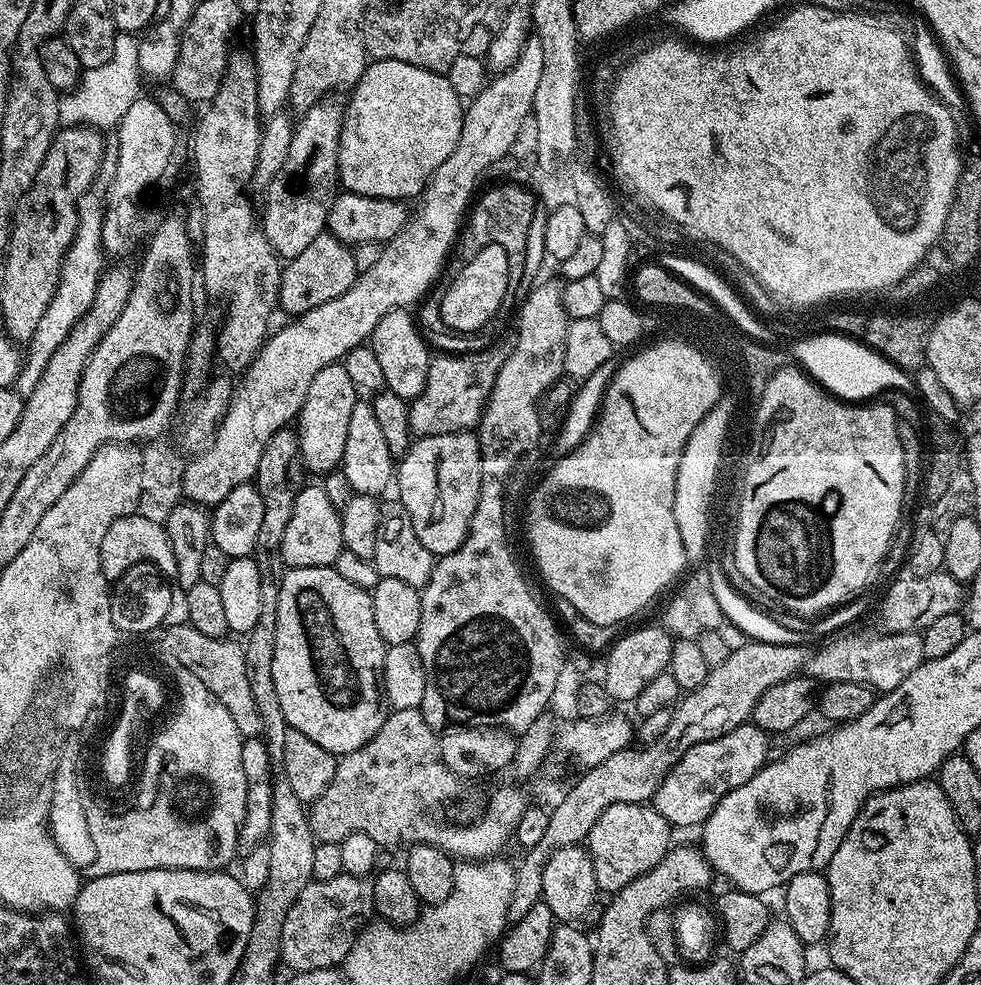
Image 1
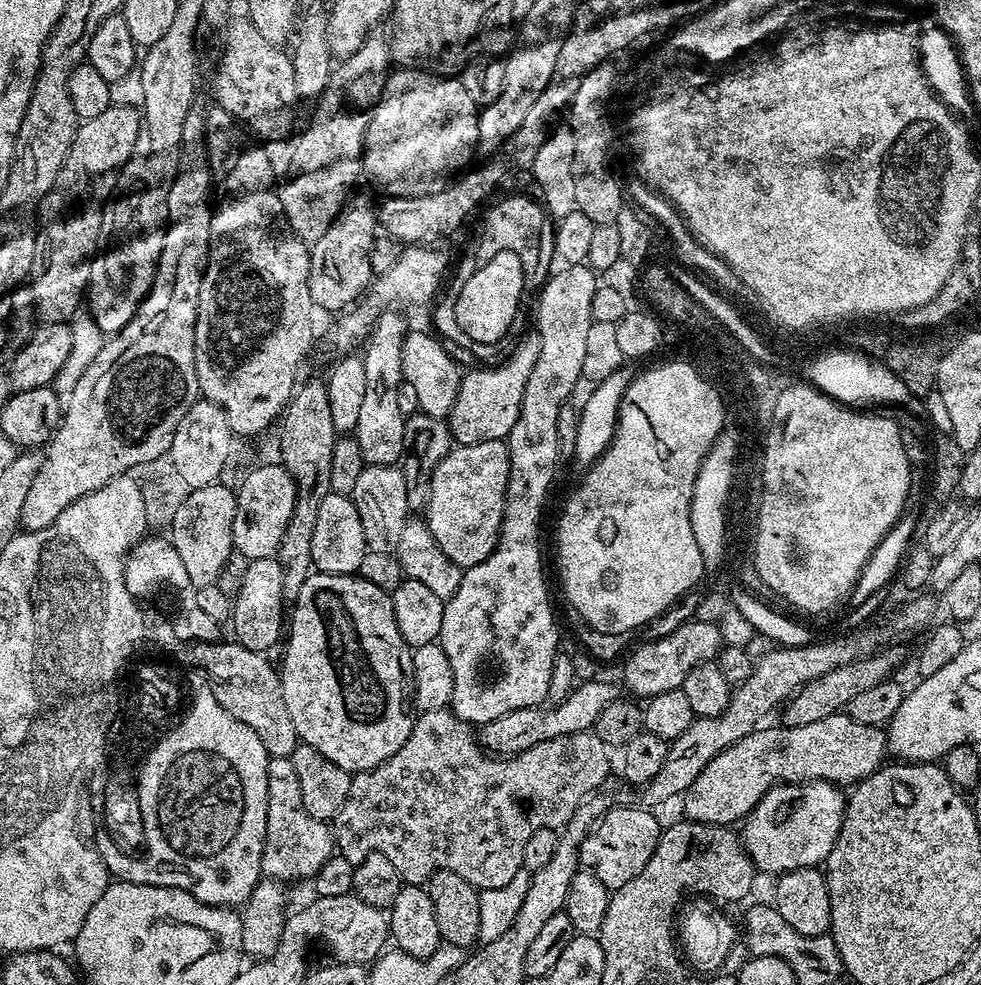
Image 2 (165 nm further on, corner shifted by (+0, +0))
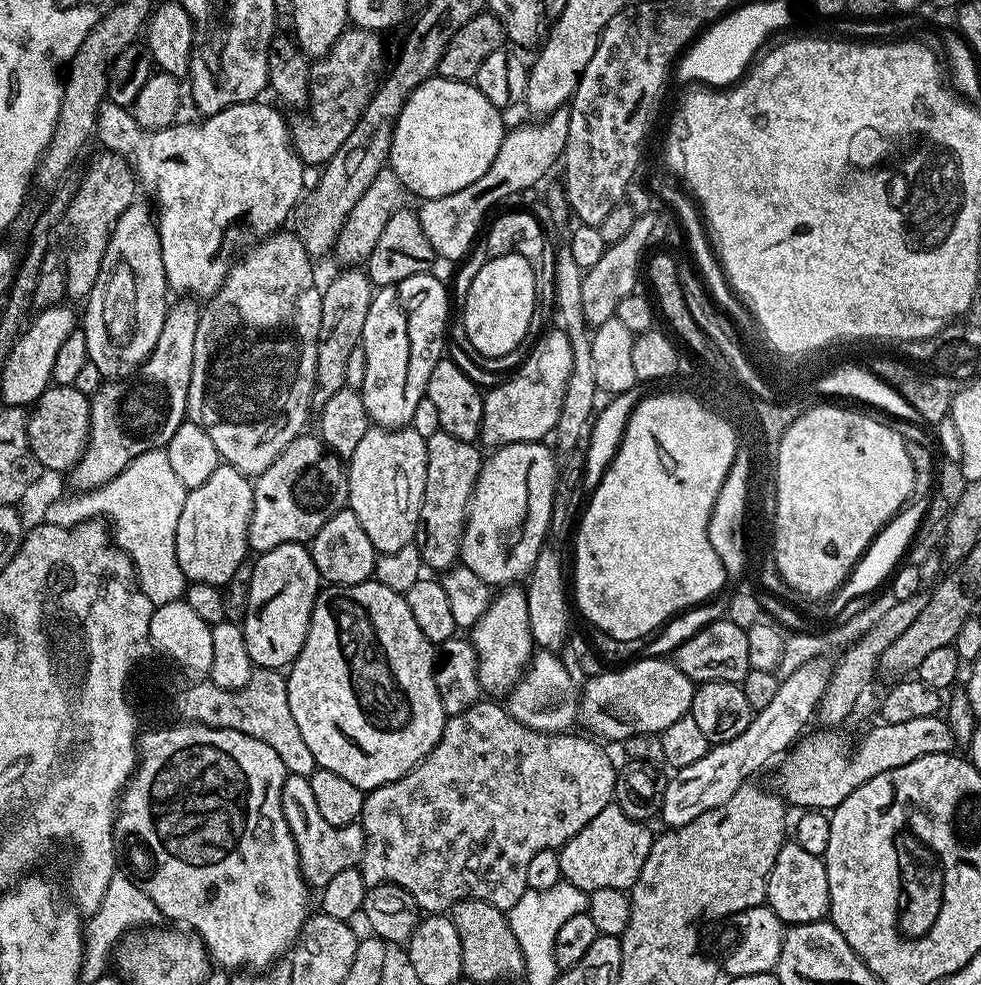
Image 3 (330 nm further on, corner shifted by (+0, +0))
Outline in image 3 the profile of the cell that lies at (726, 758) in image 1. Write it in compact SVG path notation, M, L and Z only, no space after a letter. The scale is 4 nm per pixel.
M937 714L934 716L927 716L926 718L913 718L906 722L894 722L893 724L885 724L883 722L877 723L877 728L872 728L860 741L856 744L856 752L852 752L852 748L848 745L848 740L844 736L839 736L839 731L836 730L820 730L824 732L816 732L805 734L796 741L795 745L788 749L786 755L779 761L780 769L776 772L776 785L775 791L778 793L781 800L785 805L791 806L792 804L799 810L831 810L836 808L842 802L846 802L846 798L850 798L850 794L854 794L854 790L858 790L858 786L862 786L866 782L870 782L870 778L878 778L878 774L886 774L886 770L898 770L898 766L906 766L906 762L914 762L914 758L926 758L926 754L942 754L943 752L952 752L957 747L954 742L954 734L950 730L947 719L943 715Z

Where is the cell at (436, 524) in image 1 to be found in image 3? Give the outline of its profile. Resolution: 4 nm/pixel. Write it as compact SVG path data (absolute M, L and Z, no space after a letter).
M531 440L530 442L522 442L521 444L507 444L504 448L497 448L491 453L492 457L485 459L480 466L480 473L476 479L476 485L472 491L472 500L468 503L468 519L464 522L464 533L460 539L460 555L459 563L465 568L474 570L474 574L478 574L478 578L482 578L482 582L486 582L490 586L512 586L517 582L523 581L527 577L535 564L535 560L539 556L539 552L546 546L546 540L540 536L524 536L524 524L528 528L537 528L540 532L547 533L551 526L551 503L554 502L554 486L557 476L557 468L555 466L555 458L553 449L547 443Z

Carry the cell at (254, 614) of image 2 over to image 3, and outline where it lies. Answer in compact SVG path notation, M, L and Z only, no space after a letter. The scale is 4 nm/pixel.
M304 544L274 546L274 550L261 552L255 559L252 564L246 614L242 621L246 650L256 668L284 670L296 661L302 646L306 642L306 634L310 626L310 614L316 596L322 587L322 581L318 574L318 566L314 566L311 551Z

